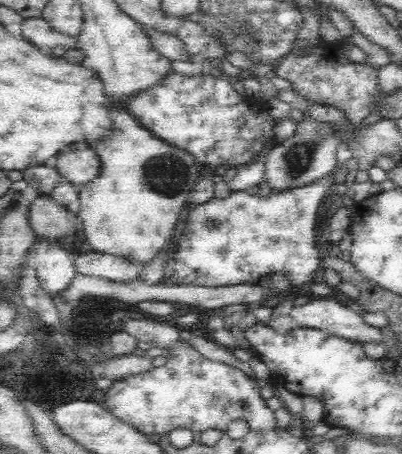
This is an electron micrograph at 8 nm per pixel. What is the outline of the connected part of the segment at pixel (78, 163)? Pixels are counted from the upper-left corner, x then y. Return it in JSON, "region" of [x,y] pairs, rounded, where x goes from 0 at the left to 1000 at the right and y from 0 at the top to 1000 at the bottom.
{"region":[[[192,326],[182,335],[172,330],[172,339],[142,344],[137,372],[147,377],[154,399],[172,401],[197,423],[246,383],[251,355],[226,326]]]}

